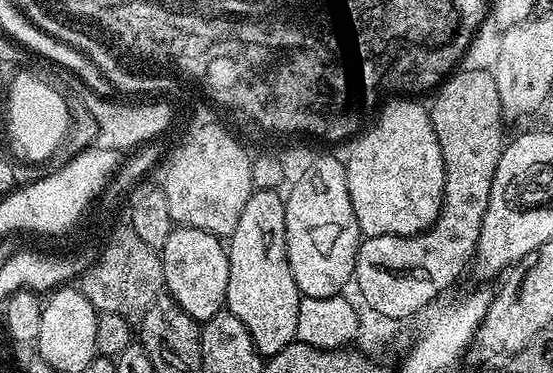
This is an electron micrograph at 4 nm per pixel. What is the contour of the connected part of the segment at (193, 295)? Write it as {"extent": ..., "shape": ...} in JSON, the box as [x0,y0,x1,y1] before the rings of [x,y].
{"extent":[160,226,228,324],"shape":[[[175,226],[168,241],[164,241],[164,245],[160,248],[160,254],[164,269],[165,290],[169,298],[175,299],[180,309],[188,313],[188,317],[198,320],[199,324],[204,324],[212,317],[223,314],[228,293],[228,251],[219,236],[204,233],[204,229]]]}

